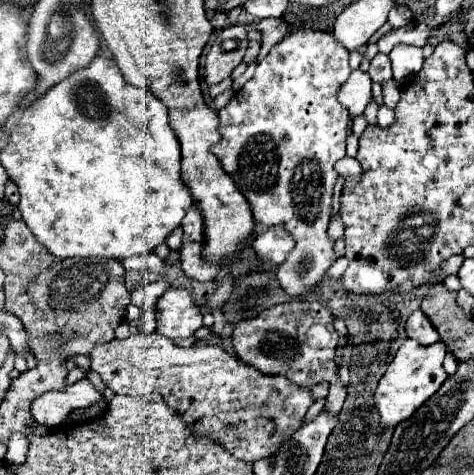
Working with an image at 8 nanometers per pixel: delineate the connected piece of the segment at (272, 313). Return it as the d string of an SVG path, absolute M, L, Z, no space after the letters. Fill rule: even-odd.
M290 301L278 303L270 309L264 309L252 319L242 319L232 333L232 347L242 361L256 365L262 373L280 373L294 381L296 385L312 387L320 381L330 381L336 375L334 347L312 349L306 343L306 331L310 325L330 319L332 313L316 301Z

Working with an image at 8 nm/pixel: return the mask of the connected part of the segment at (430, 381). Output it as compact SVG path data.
M406 339L402 343L402 347L396 351L392 363L388 365L374 393L374 405L380 413L380 427L396 427L398 423L406 421L428 397L436 393L436 389L448 377L448 373L442 367L444 353L446 353L444 341L438 341L436 345L428 345L428 347L412 339Z

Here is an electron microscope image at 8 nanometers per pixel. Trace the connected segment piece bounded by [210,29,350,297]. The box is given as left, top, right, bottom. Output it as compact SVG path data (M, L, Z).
M298 29L290 35L286 35L280 43L276 43L270 53L258 61L258 67L254 71L254 77L240 89L234 93L234 97L230 99L230 103L220 109L220 135L222 135L222 141L212 145L212 153L218 157L222 169L232 177L232 181L236 183L236 187L242 191L242 195L248 199L250 207L252 207L252 213L254 213L254 219L256 223L264 225L264 227L272 227L276 223L284 223L286 229L290 231L290 235L294 237L296 245L292 249L292 253L288 255L288 259L278 265L278 281L282 285L282 289L286 289L292 297L296 295L304 295L308 293L314 285L318 285L324 277L326 277L326 269L334 263L334 241L328 239L326 235L326 229L328 229L328 223L330 223L330 203L332 203L332 191L334 191L334 185L338 181L338 175L334 171L334 163L338 159L342 159L346 155L346 137L348 137L348 123L350 123L350 115L348 115L348 109L344 109L336 95L338 95L338 89L346 83L350 75L350 67L348 67L348 51L344 49L344 45L340 45L340 41L332 35L332 33L326 33L326 31L312 31L312 29Z

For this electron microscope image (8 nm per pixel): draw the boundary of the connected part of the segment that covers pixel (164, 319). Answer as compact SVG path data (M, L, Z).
M170 287L156 303L156 333L168 339L188 339L202 327L202 313L186 289Z

